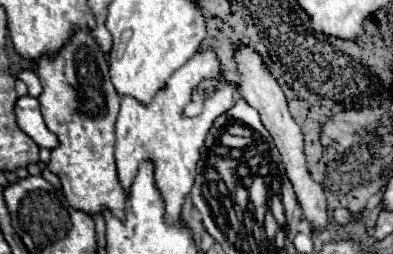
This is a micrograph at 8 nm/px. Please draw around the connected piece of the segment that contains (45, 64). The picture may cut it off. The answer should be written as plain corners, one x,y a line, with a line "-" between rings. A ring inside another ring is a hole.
78,31
52,61
44,57
38,63
38,77
44,87
38,101
42,107
46,127
58,137
58,145
50,151
50,161
46,163
46,167
60,177
62,193
68,205
86,215
98,215
110,209
114,217
122,219
126,209
126,197
116,179
116,163
114,163
114,123
120,109
120,95
110,83
106,53
88,31

